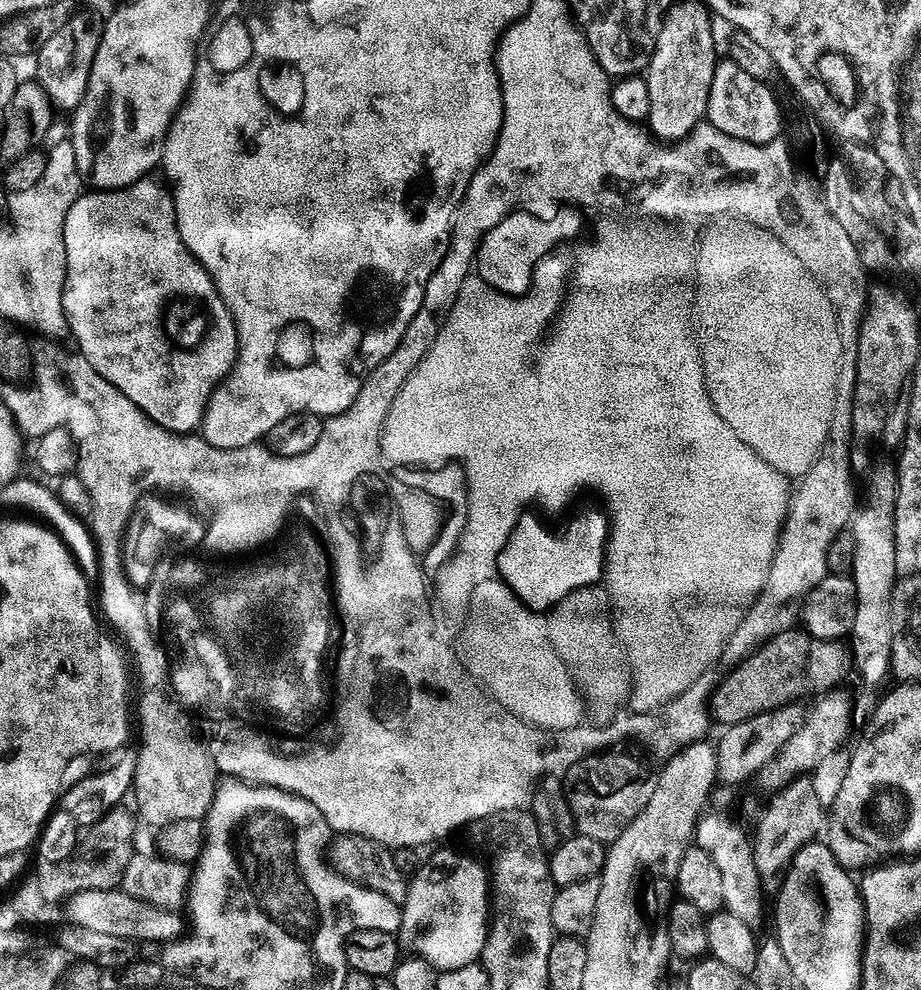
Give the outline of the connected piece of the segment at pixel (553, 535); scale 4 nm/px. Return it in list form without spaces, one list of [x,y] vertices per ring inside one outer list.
[[[592,508],[589,512],[578,513],[561,532],[551,532],[532,510],[521,513],[504,548],[496,556],[496,568],[504,584],[510,586],[512,593],[527,608],[535,612],[546,612],[556,604],[567,601],[568,595],[574,590],[600,581],[604,575],[604,553],[610,544],[610,520],[601,509],[600,512]]]

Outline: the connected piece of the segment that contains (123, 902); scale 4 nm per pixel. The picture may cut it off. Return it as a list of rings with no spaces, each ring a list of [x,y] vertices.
[[[119,887],[73,892],[65,900],[68,901],[64,904],[64,916],[70,923],[78,924],[82,930],[92,929],[100,934],[116,936],[120,942],[145,940],[148,944],[160,946],[169,940],[177,939],[186,928],[179,911],[147,904]]]

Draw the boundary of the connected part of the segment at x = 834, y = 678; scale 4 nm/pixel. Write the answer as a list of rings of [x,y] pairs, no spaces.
[[[805,630],[779,632],[774,638],[760,645],[756,651],[745,656],[736,667],[725,673],[723,680],[713,689],[710,697],[710,716],[720,726],[737,724],[739,720],[754,718],[759,712],[769,712],[786,704],[803,701],[803,696],[819,697],[825,692],[833,691],[844,680],[844,674],[850,668],[850,652],[844,648],[839,639],[820,640]]]

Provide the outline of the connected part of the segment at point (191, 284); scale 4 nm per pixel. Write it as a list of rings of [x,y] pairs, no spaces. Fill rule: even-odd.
[[[149,174],[133,184],[127,184],[125,188],[109,188],[107,190],[84,190],[69,213],[66,214],[64,226],[65,242],[65,284],[62,294],[62,306],[65,308],[65,318],[68,323],[67,331],[76,339],[80,352],[84,355],[83,363],[98,372],[106,381],[112,383],[117,390],[134,406],[144,412],[149,419],[154,420],[166,429],[166,431],[181,434],[192,434],[201,427],[204,419],[204,411],[208,400],[212,397],[212,391],[227,378],[232,367],[236,364],[236,351],[240,349],[236,323],[226,306],[226,302],[220,296],[220,291],[214,286],[212,276],[197,260],[192,257],[190,250],[182,242],[176,225],[176,211],[172,201],[171,191],[166,187],[163,179],[155,180],[155,175]]]

